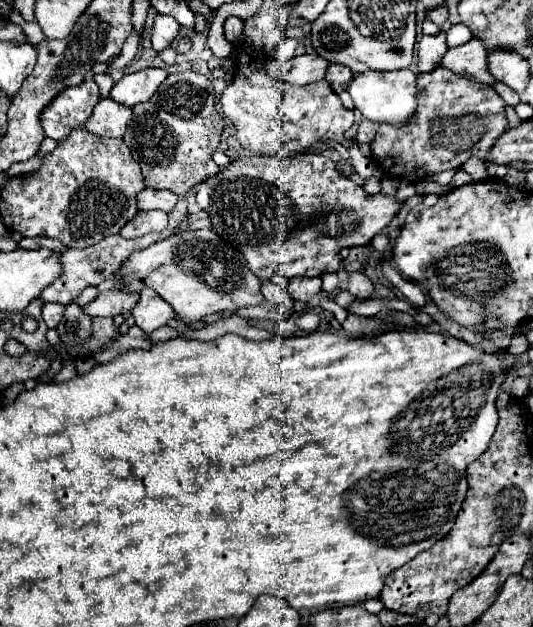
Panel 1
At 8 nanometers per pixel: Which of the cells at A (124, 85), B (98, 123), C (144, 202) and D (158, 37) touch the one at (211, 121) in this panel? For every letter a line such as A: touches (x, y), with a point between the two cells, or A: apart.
A: touches (152, 96)
B: touches (129, 123)
C: touches (163, 189)
D: apart

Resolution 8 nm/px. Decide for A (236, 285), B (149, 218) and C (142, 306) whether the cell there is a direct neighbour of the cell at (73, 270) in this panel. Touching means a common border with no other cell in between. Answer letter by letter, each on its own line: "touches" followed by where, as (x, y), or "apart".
A: touches (133, 254)
B: touches (137, 237)
C: apart

